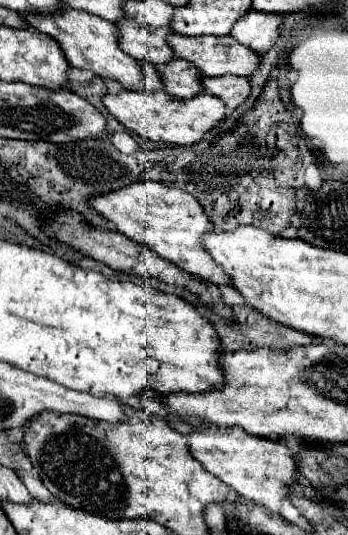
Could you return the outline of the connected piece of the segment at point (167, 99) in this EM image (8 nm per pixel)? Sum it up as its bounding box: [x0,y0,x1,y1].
[103,90,225,144]

